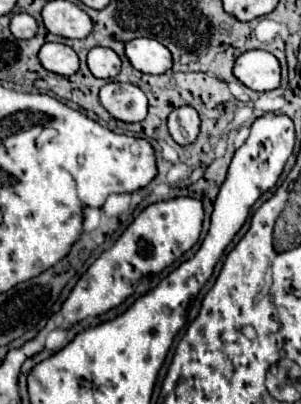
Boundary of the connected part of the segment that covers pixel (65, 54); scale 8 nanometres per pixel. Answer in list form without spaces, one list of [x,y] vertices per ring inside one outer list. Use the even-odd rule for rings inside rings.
[[[46,43],[42,45],[38,59],[44,69],[56,75],[72,75],[78,71],[78,55],[72,47],[62,43]]]

